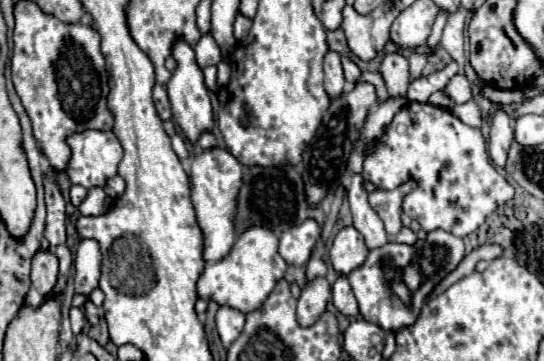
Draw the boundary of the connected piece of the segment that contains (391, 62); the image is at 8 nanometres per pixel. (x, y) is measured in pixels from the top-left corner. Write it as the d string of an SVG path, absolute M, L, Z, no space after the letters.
M399 52L385 54L379 70L385 78L389 96L405 96L407 94L407 86L409 86L411 78L409 78L409 62L405 56L401 56Z

